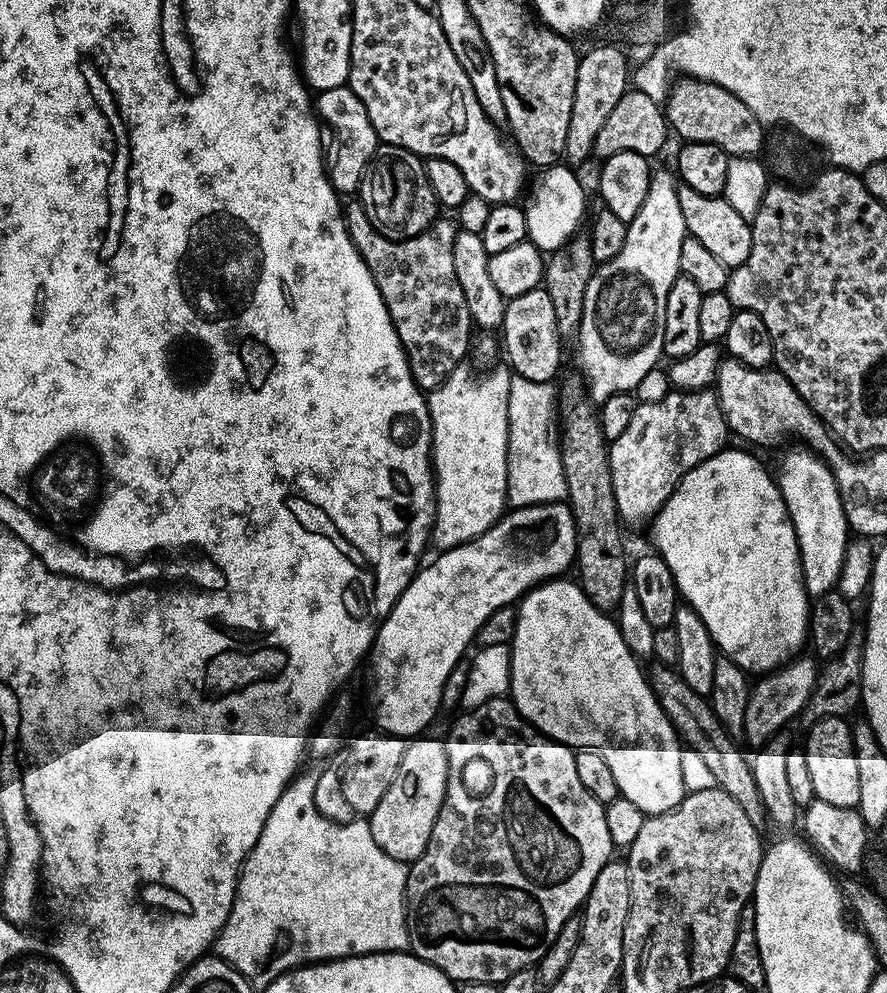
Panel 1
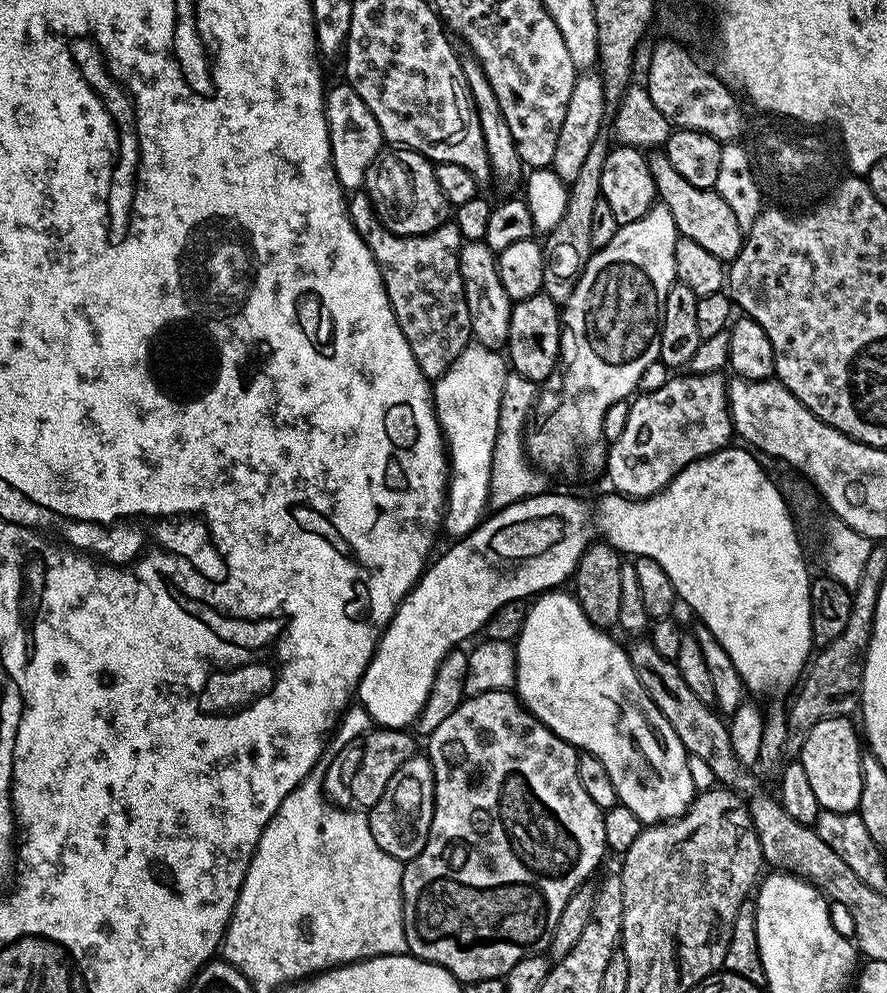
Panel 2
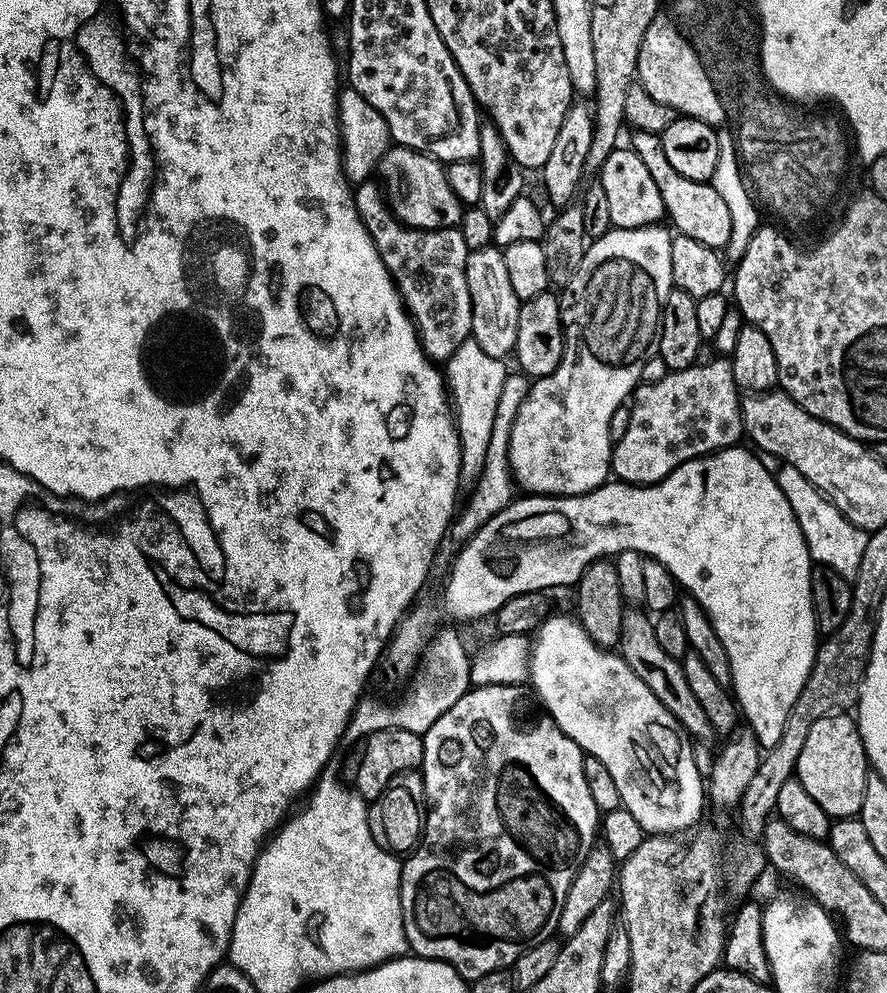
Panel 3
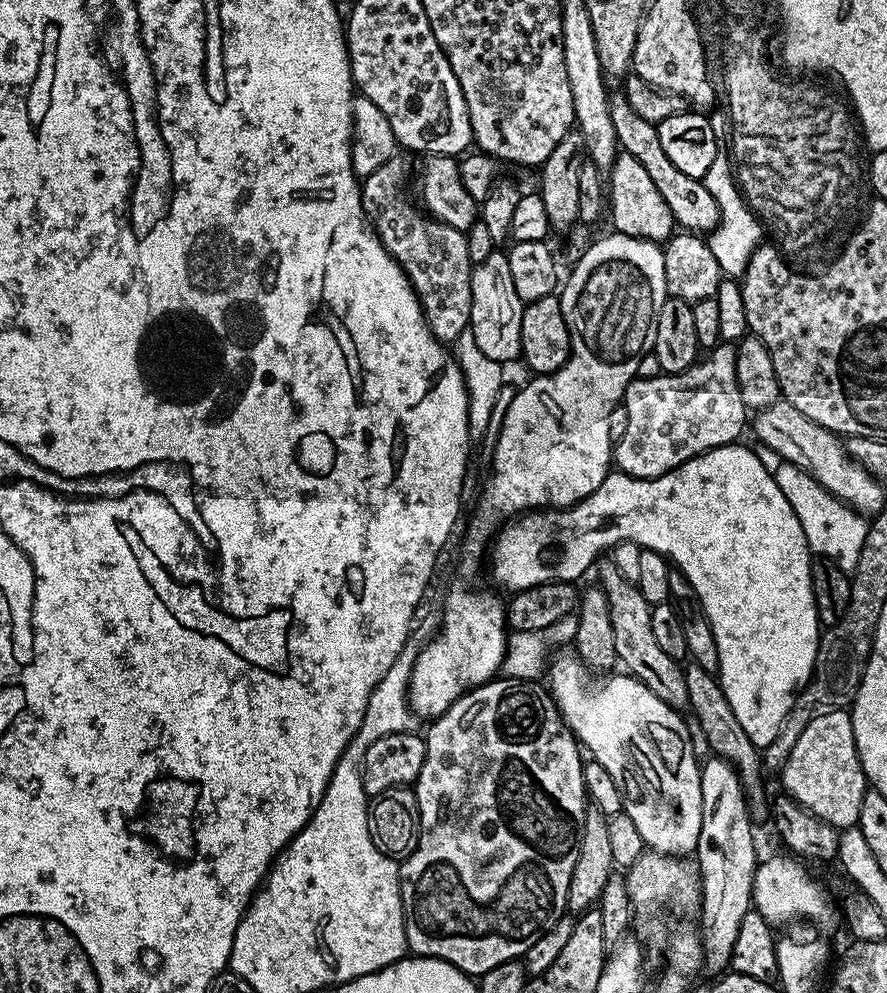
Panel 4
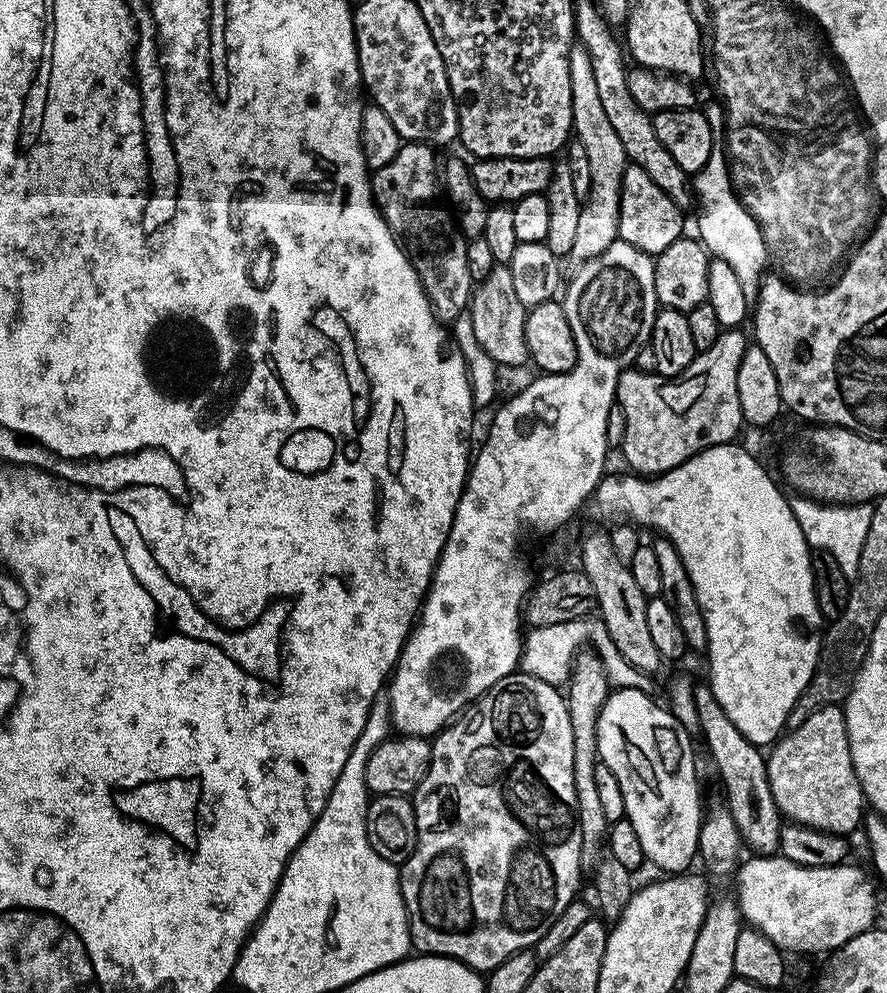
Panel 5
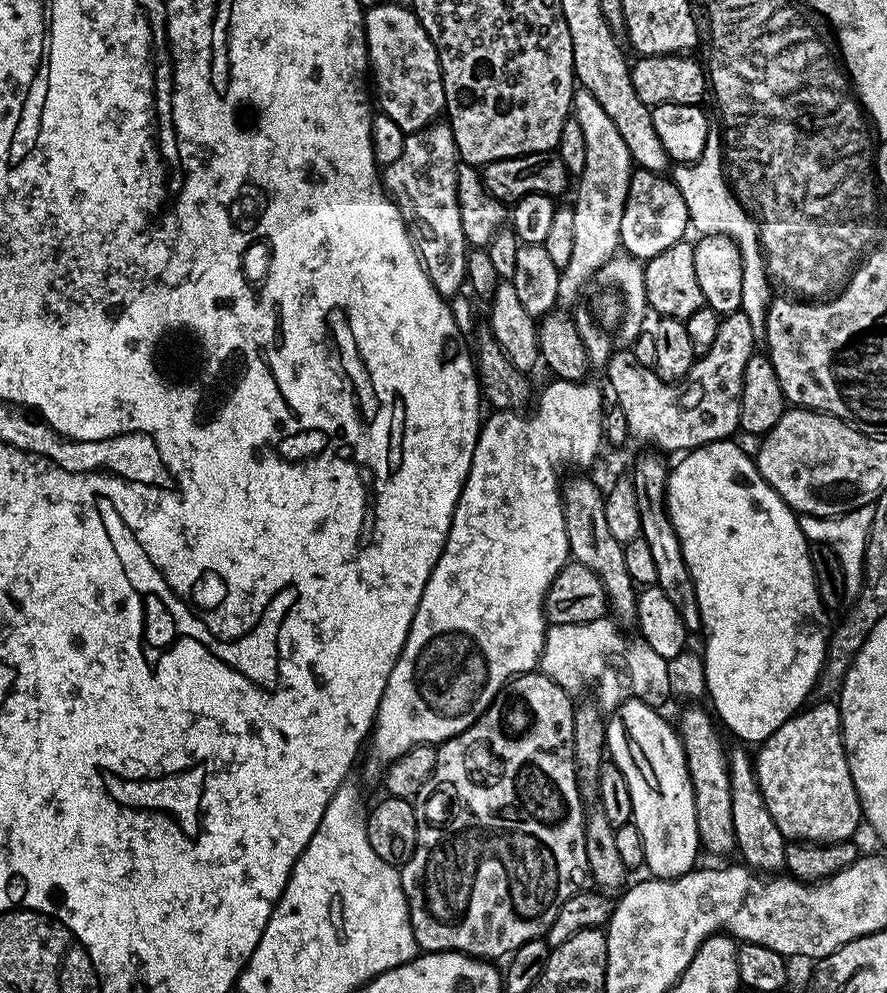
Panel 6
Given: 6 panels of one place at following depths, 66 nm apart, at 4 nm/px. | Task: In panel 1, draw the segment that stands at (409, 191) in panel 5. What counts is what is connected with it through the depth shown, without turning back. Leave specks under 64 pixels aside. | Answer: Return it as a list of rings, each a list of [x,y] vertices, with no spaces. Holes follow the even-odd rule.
[[[359,202],[347,205],[346,223],[358,254],[366,262],[382,294],[382,302],[386,302],[394,330],[408,355],[414,382],[421,390],[438,387],[459,364],[465,363],[464,355],[467,352],[469,355],[470,341],[474,336],[466,294],[462,294],[458,274],[454,274],[457,225],[440,222],[434,230],[409,240],[391,240],[368,221],[366,210],[362,210]]]

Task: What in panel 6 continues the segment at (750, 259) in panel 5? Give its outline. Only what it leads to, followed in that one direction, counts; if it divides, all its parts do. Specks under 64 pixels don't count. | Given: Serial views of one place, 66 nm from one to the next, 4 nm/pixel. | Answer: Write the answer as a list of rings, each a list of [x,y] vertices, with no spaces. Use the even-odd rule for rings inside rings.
[[[710,138],[706,142],[706,150],[702,150],[702,158],[698,158],[693,164],[676,164],[671,169],[670,179],[686,202],[688,219],[691,227],[697,228],[697,233],[706,236],[728,236],[738,246],[742,258],[740,311],[746,314],[746,318],[750,318],[757,338],[763,337],[764,319],[774,299],[774,288],[770,283],[766,256],[760,246],[758,225],[730,187],[721,141]]]

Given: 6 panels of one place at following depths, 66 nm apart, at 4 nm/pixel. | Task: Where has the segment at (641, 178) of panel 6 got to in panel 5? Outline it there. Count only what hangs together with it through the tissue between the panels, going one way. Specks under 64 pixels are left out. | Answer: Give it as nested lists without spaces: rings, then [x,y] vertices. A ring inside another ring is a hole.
[[[629,163],[624,169],[620,191],[619,239],[643,252],[659,254],[670,246],[670,242],[679,240],[685,231],[684,220],[680,216],[683,216],[681,208],[668,197],[666,190],[662,190],[662,186],[658,186],[658,182],[654,182],[646,170]]]

